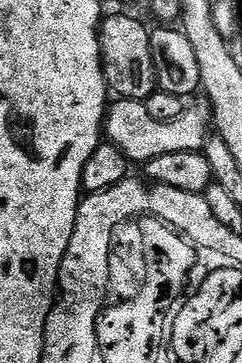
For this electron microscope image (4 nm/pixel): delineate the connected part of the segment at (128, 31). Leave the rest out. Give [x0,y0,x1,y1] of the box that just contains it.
[98,16,159,101]

